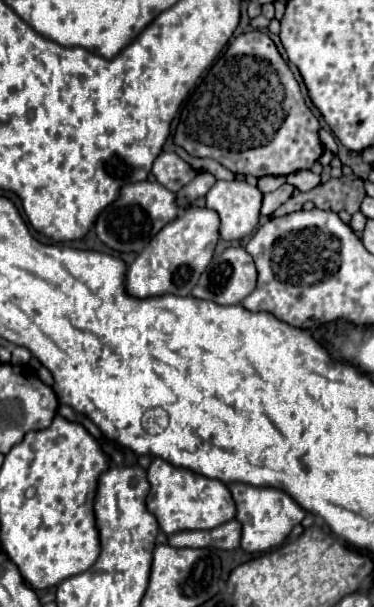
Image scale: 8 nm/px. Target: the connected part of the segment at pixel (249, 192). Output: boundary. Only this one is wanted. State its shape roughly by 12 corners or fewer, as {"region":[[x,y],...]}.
{"region":[[217,181],[205,195],[225,241],[259,223],[261,191],[247,181]]}

